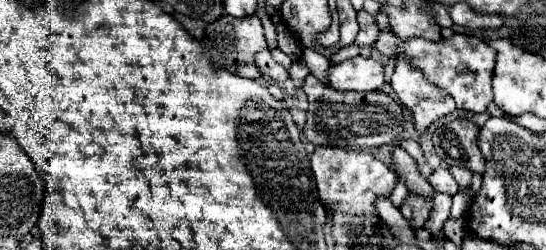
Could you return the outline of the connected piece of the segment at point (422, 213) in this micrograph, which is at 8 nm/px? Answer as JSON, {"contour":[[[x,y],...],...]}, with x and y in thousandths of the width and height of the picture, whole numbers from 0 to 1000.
{"contour":[[[747,788],[744,812],[733,828],[736,860],[747,876],[747,892],[751,892],[751,908],[758,924],[773,916],[777,892],[784,884],[784,868],[788,868],[788,812],[791,804],[777,804],[773,788]]]}

